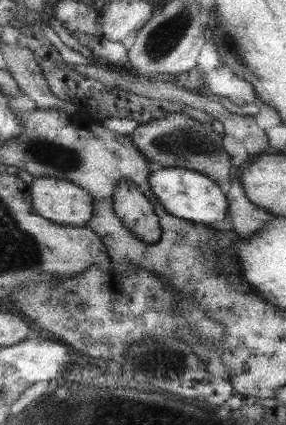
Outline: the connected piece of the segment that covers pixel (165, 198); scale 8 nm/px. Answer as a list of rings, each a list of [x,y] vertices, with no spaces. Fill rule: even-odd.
[[[166,167],[151,172],[150,184],[167,211],[175,217],[207,227],[218,227],[227,219],[227,209],[230,209],[228,196],[222,186],[207,174],[184,167]]]

